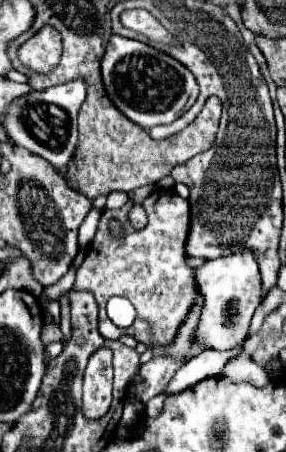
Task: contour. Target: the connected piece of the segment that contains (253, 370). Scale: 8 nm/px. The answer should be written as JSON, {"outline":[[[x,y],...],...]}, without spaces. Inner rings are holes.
{"outline":[[[254,335],[252,339],[248,339],[245,342],[242,355],[238,355],[234,361],[230,361],[224,367],[224,373],[220,377],[230,377],[232,381],[248,381],[254,387],[264,387],[266,383],[270,383],[268,373],[250,359],[250,355],[258,347],[258,343],[260,343],[260,337],[258,335]]]}

